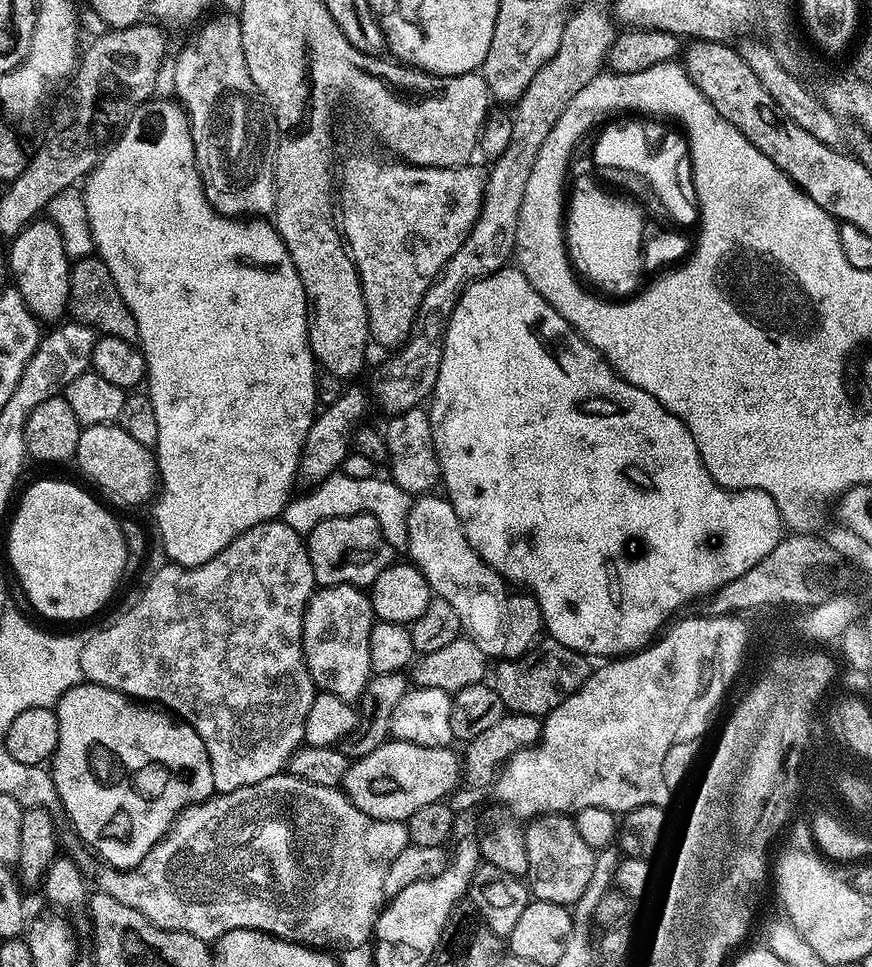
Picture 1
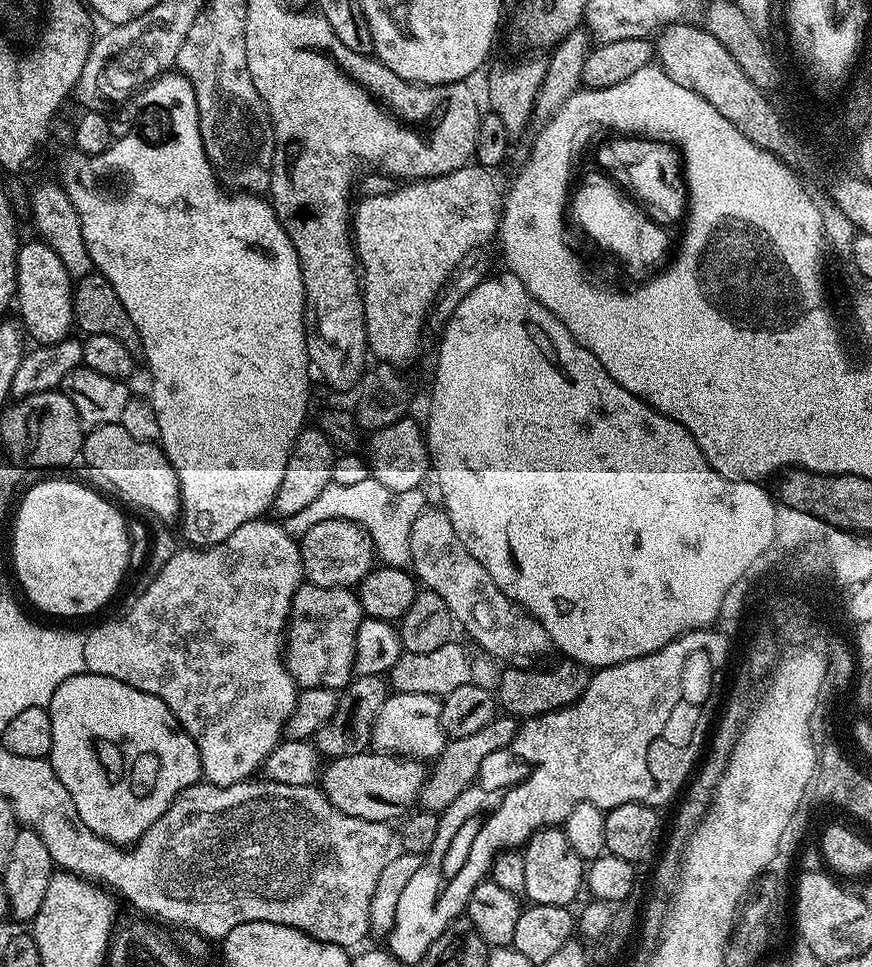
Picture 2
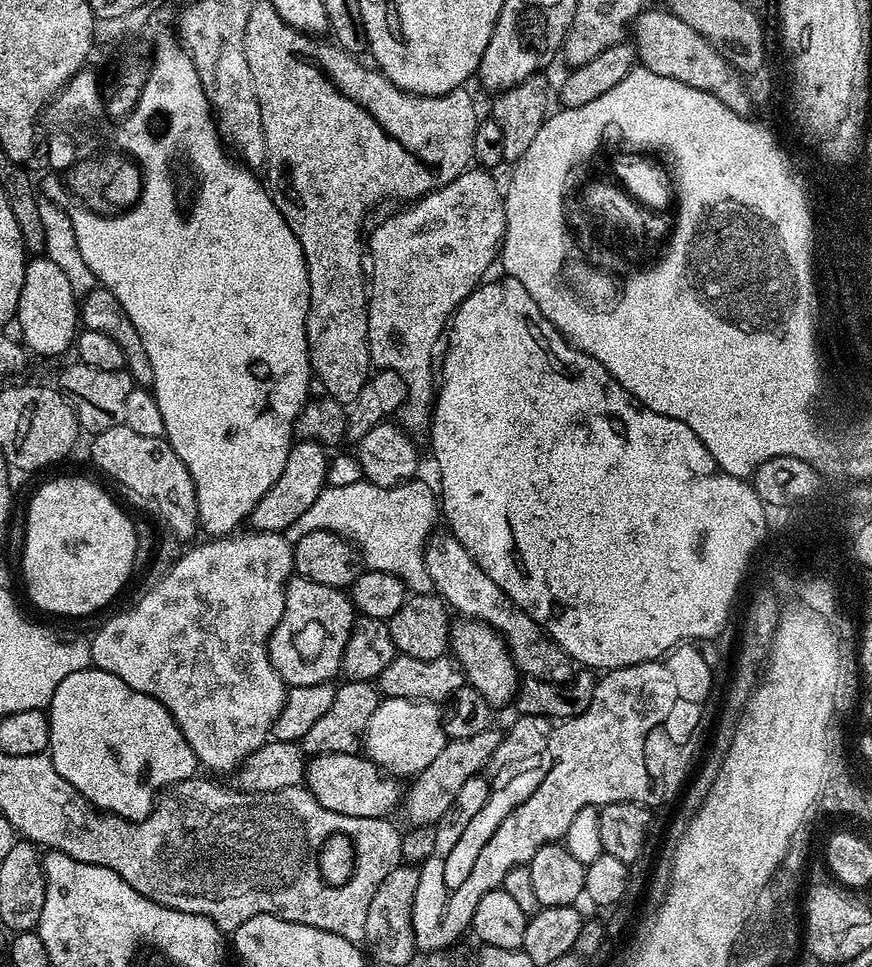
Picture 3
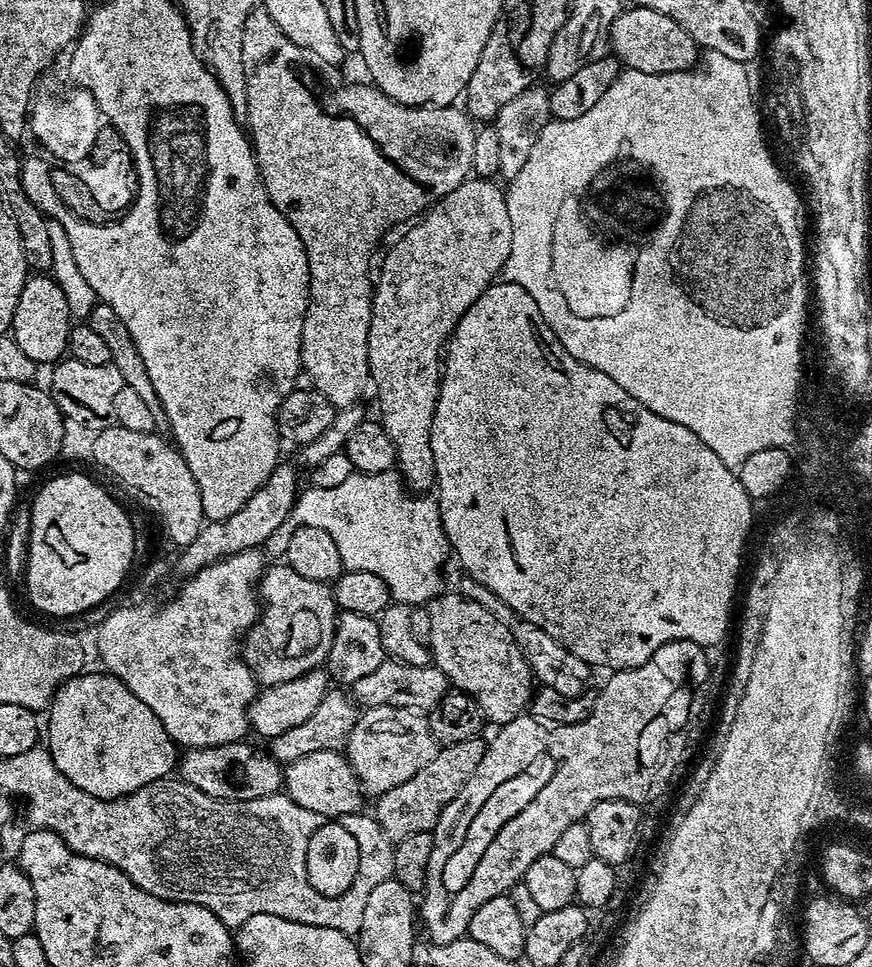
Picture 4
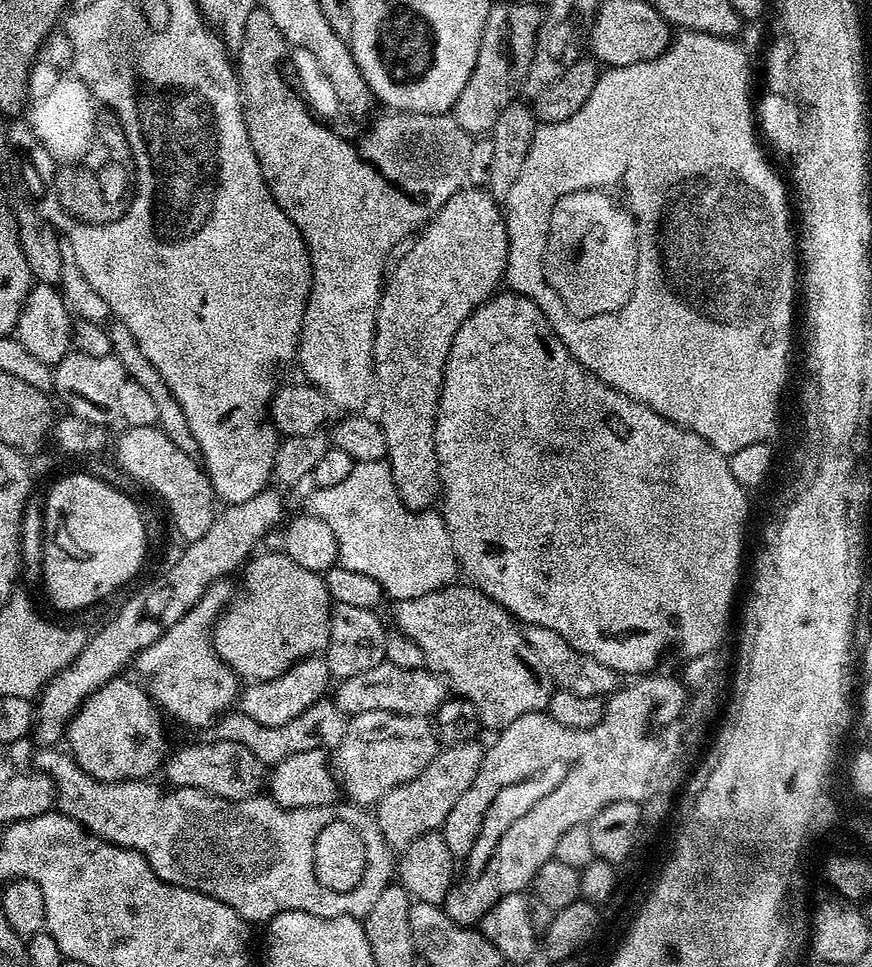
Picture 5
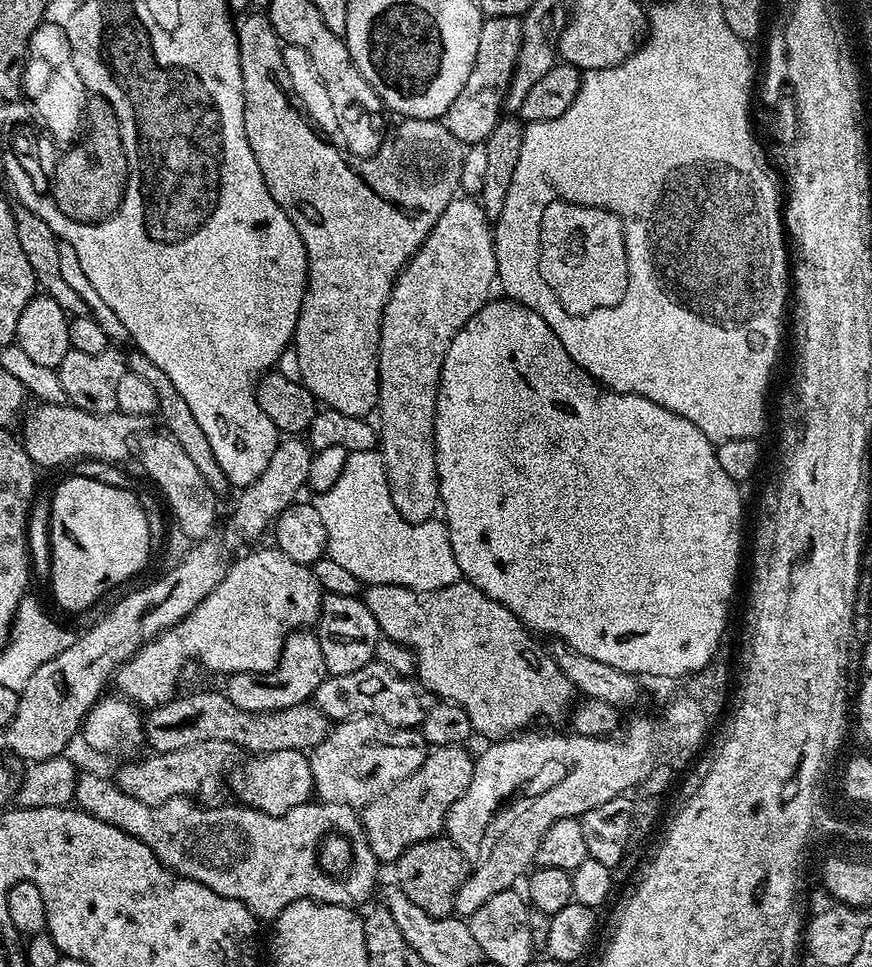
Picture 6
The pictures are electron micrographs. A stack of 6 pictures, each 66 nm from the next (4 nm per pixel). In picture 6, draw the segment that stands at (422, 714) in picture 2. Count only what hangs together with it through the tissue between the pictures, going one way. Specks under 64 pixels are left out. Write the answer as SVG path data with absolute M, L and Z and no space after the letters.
M377 716L341 720L308 756L315 799L322 804L362 810L386 794L386 790L410 778L410 774L424 764L429 751L430 745L424 741L423 731L415 728L390 726Z

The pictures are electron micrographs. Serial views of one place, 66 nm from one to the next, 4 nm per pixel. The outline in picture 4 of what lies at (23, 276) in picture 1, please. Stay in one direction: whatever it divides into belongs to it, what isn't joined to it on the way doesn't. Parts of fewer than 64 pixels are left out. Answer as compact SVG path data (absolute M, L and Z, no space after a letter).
M48 274L29 275L14 310L10 329L10 335L18 342L22 354L26 354L26 358L30 358L38 366L55 365L68 352L69 331L70 315L66 297L59 288L58 281Z

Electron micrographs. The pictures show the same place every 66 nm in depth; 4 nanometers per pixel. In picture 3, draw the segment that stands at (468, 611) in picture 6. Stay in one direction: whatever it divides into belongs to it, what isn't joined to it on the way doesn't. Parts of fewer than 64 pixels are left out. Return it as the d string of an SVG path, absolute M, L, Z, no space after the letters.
M460 618L457 621L450 628L450 656L459 664L465 681L478 690L488 704L511 705L518 687L518 669L504 640L489 624L483 624L480 620Z

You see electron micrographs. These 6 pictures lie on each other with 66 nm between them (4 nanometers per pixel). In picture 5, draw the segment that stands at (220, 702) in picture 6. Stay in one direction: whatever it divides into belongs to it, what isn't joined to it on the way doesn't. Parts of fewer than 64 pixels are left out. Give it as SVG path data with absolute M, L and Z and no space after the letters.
M328 698L319 700L302 712L298 718L286 722L286 726L262 726L254 722L245 712L229 711L220 717L214 725L215 739L238 742L238 746L246 746L266 766L274 766L292 754L306 754L308 750L334 750L348 733L349 721L340 712L336 704Z

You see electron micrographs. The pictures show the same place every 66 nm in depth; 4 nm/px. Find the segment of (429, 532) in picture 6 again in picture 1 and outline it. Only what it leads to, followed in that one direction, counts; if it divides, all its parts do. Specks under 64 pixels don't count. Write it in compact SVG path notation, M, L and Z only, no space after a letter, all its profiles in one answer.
M343 474L327 476L318 485L315 485L305 496L297 495L289 499L284 507L282 519L286 526L290 526L296 532L306 534L318 526L320 520L326 520L329 516L358 516L367 514L373 516L382 530L382 534L388 539L393 549L404 550L408 546L408 515L412 509L413 497L406 490L393 484L391 479L380 480L376 476L370 478L350 478Z

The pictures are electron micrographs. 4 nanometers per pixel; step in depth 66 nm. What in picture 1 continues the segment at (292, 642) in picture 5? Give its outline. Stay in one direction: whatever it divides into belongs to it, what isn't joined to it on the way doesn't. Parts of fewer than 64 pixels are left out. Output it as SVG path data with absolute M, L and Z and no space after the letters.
M333 584L317 587L308 600L304 610L304 658L308 664L308 673L313 684L321 692L329 692L338 698L349 702L359 701L364 694L364 688L372 679L374 673L370 666L370 630L374 623L372 601L367 591L354 584Z

